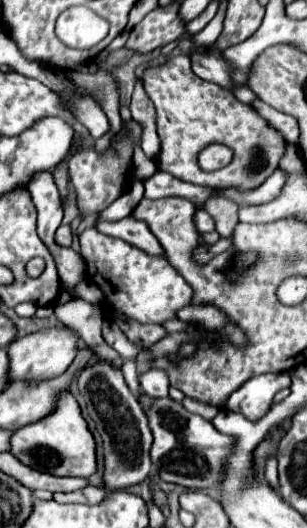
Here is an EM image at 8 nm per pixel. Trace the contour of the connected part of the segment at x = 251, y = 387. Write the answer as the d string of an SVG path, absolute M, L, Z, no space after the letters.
M288 372L259 375L243 383L237 391L233 391L223 407L233 413L243 413L247 419L253 421L269 411L273 395L279 389L289 388L290 385L291 378Z

